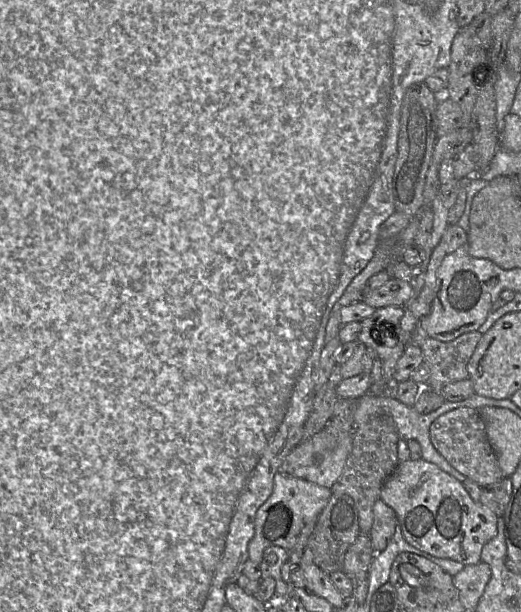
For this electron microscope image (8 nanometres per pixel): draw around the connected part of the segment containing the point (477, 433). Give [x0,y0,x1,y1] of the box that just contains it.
[430,407,504,487]

